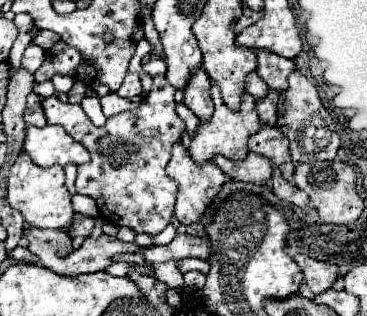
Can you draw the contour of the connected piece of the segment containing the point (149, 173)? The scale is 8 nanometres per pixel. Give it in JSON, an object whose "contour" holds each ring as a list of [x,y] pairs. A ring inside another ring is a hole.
{"contour":[[[152,53],[142,69],[152,77],[148,97],[136,107],[136,111],[124,111],[110,117],[104,127],[96,127],[80,105],[62,103],[58,97],[42,99],[42,107],[50,125],[62,125],[64,131],[82,143],[92,155],[90,163],[78,167],[76,193],[92,197],[104,219],[120,227],[130,227],[134,233],[156,235],[174,215],[178,185],[166,175],[166,165],[170,161],[172,145],[182,139],[186,125],[176,113],[176,89],[166,83],[164,77],[166,63]]]}

